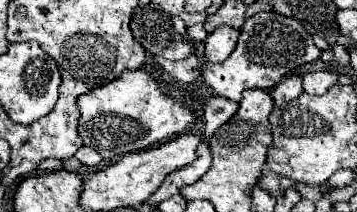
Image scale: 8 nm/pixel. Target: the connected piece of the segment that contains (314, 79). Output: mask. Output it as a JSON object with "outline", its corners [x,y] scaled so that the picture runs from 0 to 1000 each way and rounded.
{"outline":[[[882,335],[849,363],[849,420],[871,448],[905,448],[927,401],[944,392],[944,335]]]}

